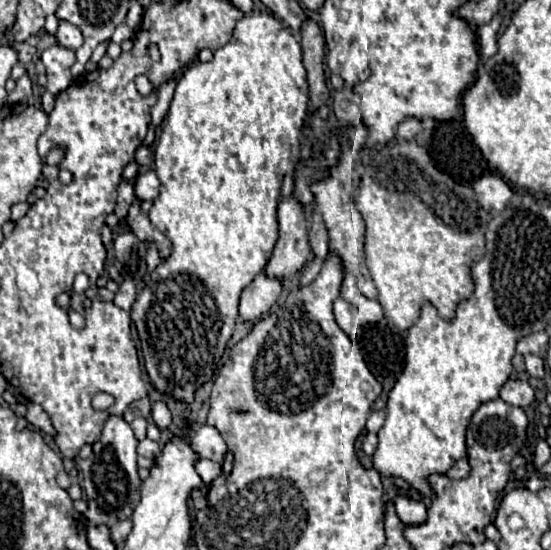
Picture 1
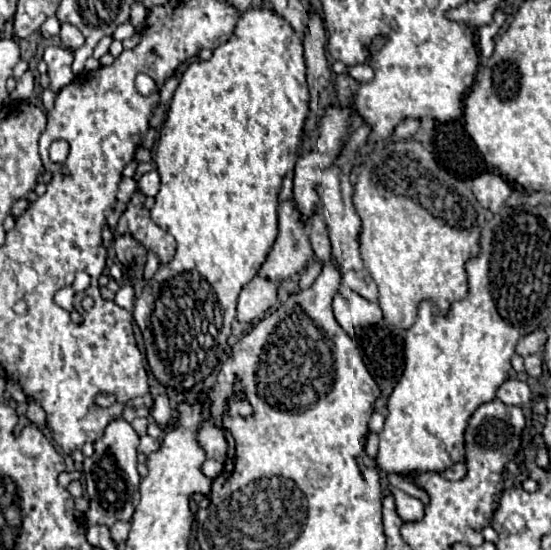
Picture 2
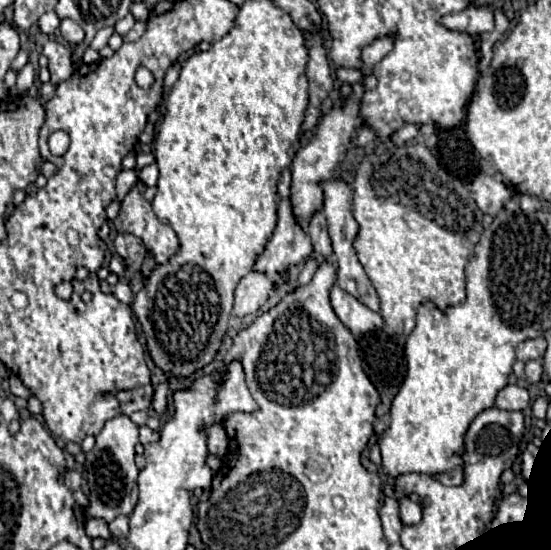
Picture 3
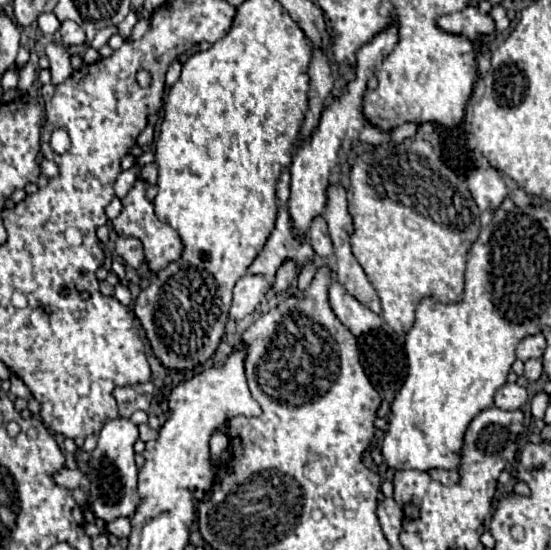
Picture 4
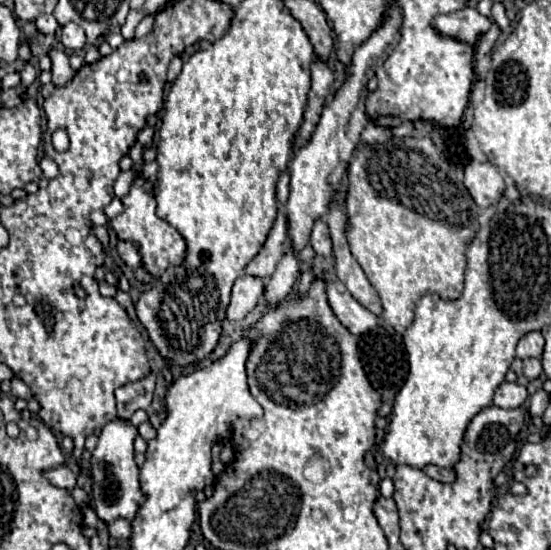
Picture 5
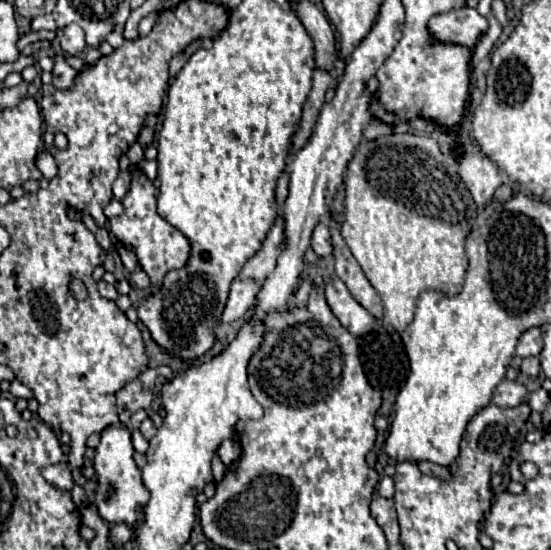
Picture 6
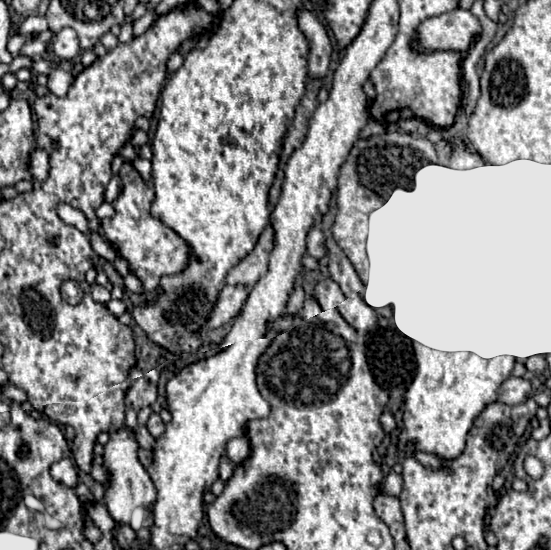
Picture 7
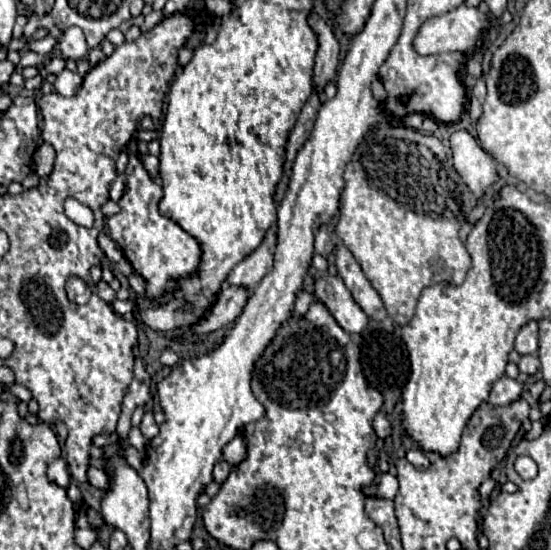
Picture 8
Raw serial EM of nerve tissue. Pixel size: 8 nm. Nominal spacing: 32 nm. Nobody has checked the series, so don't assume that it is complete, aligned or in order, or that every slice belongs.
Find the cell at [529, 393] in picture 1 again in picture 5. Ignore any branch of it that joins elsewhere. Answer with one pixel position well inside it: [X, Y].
[510, 395]

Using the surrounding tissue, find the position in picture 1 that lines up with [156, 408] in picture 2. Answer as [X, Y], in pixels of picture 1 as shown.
[155, 409]

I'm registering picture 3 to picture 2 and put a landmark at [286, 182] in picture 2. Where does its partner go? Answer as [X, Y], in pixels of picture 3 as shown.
[285, 175]

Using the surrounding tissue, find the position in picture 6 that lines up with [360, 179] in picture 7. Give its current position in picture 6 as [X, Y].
[366, 177]

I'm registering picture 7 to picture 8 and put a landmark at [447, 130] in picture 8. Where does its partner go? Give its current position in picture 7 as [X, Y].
[441, 132]

